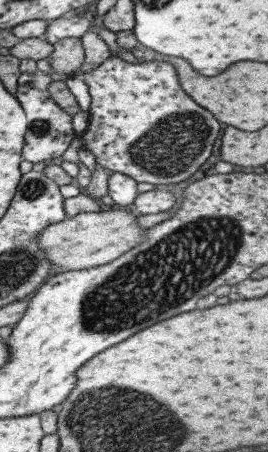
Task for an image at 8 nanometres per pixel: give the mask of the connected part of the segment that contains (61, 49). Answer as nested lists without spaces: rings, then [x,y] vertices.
[[[65,37],[52,43],[51,53],[45,57],[53,71],[67,77],[73,73],[84,60],[84,49],[81,47],[81,41],[75,37]]]

